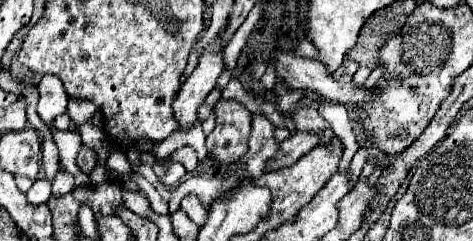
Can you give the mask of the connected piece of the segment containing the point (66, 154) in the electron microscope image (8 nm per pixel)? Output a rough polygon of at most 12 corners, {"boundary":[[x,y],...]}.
{"boundary":[[54,129],[59,162],[75,176],[75,187],[88,187],[90,178],[76,158],[83,144],[78,131]]}

